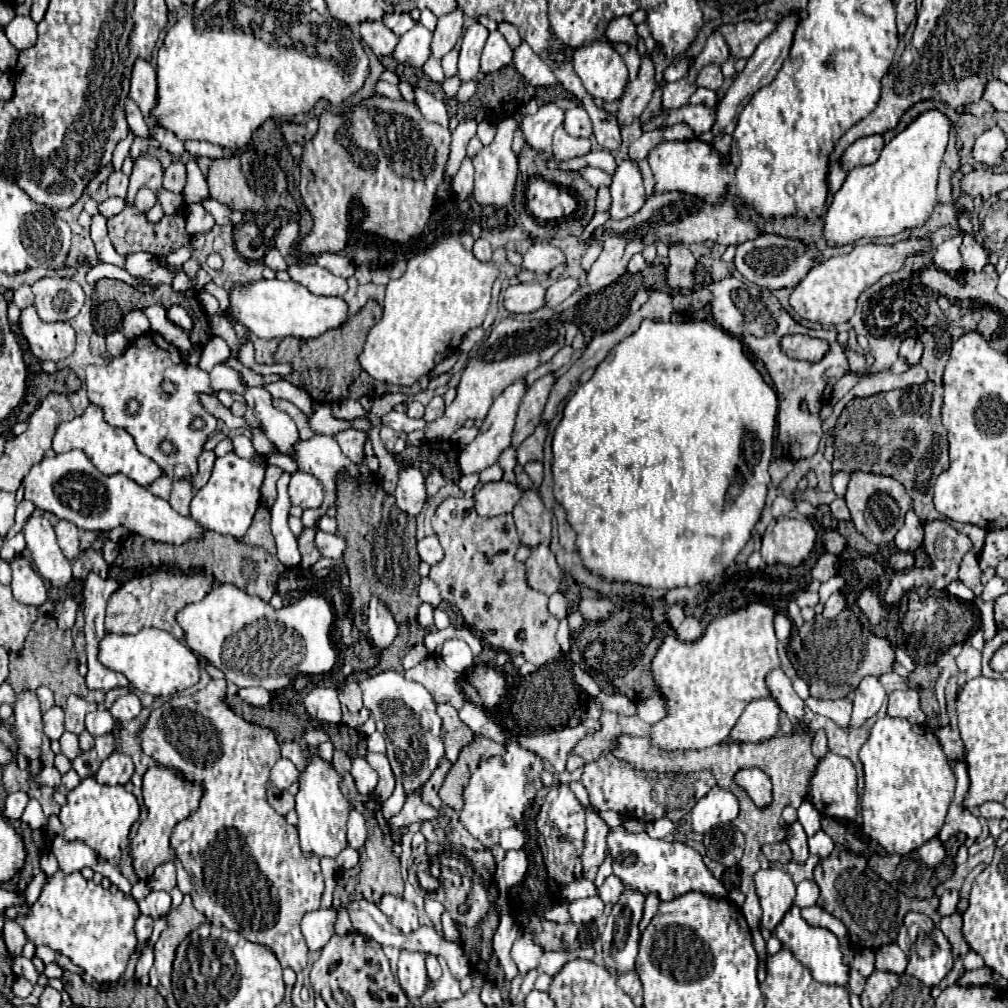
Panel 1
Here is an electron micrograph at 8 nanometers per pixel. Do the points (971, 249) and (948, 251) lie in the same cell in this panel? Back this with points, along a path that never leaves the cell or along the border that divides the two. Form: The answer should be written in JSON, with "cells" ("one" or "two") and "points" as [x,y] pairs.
{"cells":"two","points":[[961,270],[962,258],[960,255],[960,247],[965,233]]}

